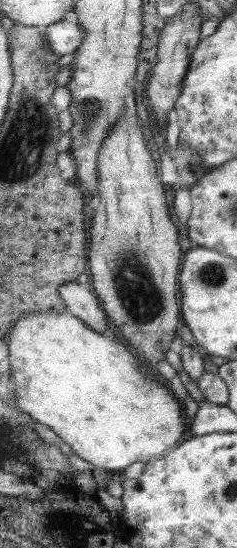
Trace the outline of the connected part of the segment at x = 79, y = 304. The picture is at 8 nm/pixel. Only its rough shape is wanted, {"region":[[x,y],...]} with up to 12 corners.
{"region":[[77,281],[60,288],[66,310],[104,333],[109,322],[98,296]]}

